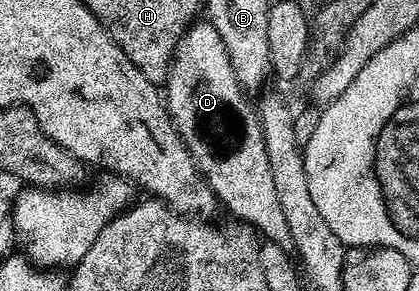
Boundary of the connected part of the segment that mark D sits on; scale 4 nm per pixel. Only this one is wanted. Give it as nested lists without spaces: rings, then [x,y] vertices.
[[[205,19],[195,20],[178,40],[170,62],[170,73],[164,82],[164,100],[174,121],[176,131],[186,144],[187,151],[198,164],[198,171],[205,177],[214,192],[217,204],[230,212],[233,218],[253,226],[267,241],[274,241],[289,254],[294,253],[292,231],[284,219],[280,199],[276,199],[276,183],[272,179],[272,166],[268,164],[268,151],[262,134],[262,124],[253,100],[249,101],[247,90],[240,87],[236,71],[232,71],[232,59],[220,39],[220,31]]]

